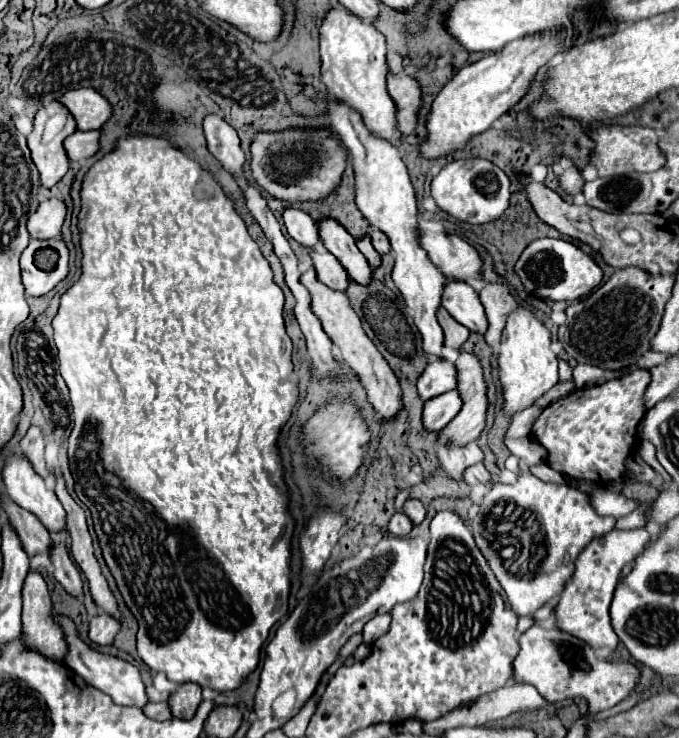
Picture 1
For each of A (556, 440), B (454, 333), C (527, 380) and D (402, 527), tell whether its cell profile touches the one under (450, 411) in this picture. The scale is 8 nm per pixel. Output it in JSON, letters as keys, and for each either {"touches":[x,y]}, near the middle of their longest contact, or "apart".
{"A":"apart","B":"apart","C":"apart","D":"apart"}

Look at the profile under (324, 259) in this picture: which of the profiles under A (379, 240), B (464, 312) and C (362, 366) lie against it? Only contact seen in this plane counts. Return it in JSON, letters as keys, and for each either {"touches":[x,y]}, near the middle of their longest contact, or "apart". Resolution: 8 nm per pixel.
{"A":"apart","B":"apart","C":{"touches":[324,283]}}

